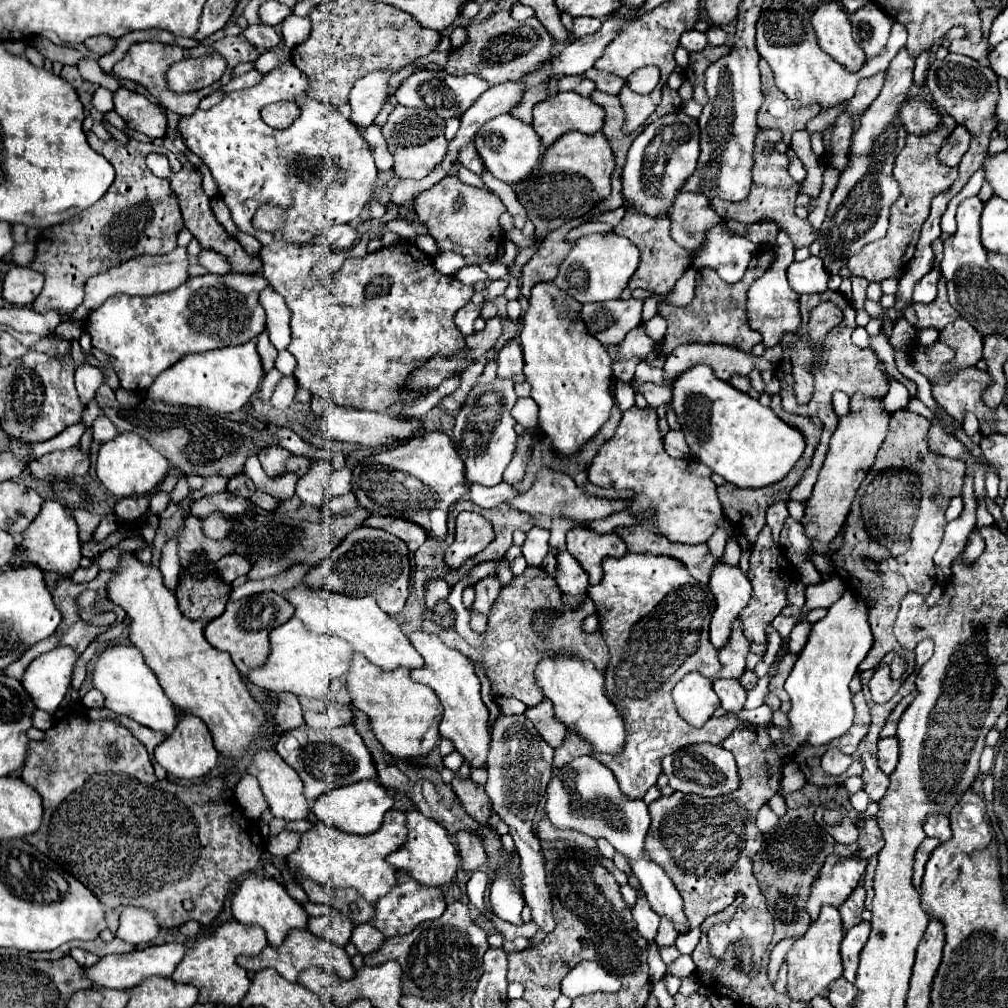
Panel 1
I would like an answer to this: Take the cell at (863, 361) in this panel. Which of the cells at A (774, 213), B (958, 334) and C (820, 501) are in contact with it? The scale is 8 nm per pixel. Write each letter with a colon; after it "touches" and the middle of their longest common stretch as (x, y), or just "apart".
A: apart
B: apart
C: touches (822, 461)

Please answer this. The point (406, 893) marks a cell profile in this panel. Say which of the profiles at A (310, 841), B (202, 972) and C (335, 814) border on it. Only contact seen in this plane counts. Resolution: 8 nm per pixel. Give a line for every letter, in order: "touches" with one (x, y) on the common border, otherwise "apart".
A: touches (390, 889)
B: apart
C: apart

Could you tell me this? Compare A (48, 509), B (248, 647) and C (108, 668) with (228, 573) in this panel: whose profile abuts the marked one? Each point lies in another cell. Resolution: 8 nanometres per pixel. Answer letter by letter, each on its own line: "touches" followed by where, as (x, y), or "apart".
A: apart
B: apart
C: apart

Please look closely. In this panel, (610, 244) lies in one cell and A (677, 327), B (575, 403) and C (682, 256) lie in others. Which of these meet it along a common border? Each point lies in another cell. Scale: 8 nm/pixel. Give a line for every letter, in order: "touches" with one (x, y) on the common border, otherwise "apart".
A: apart
B: touches (567, 291)
C: touches (636, 246)

